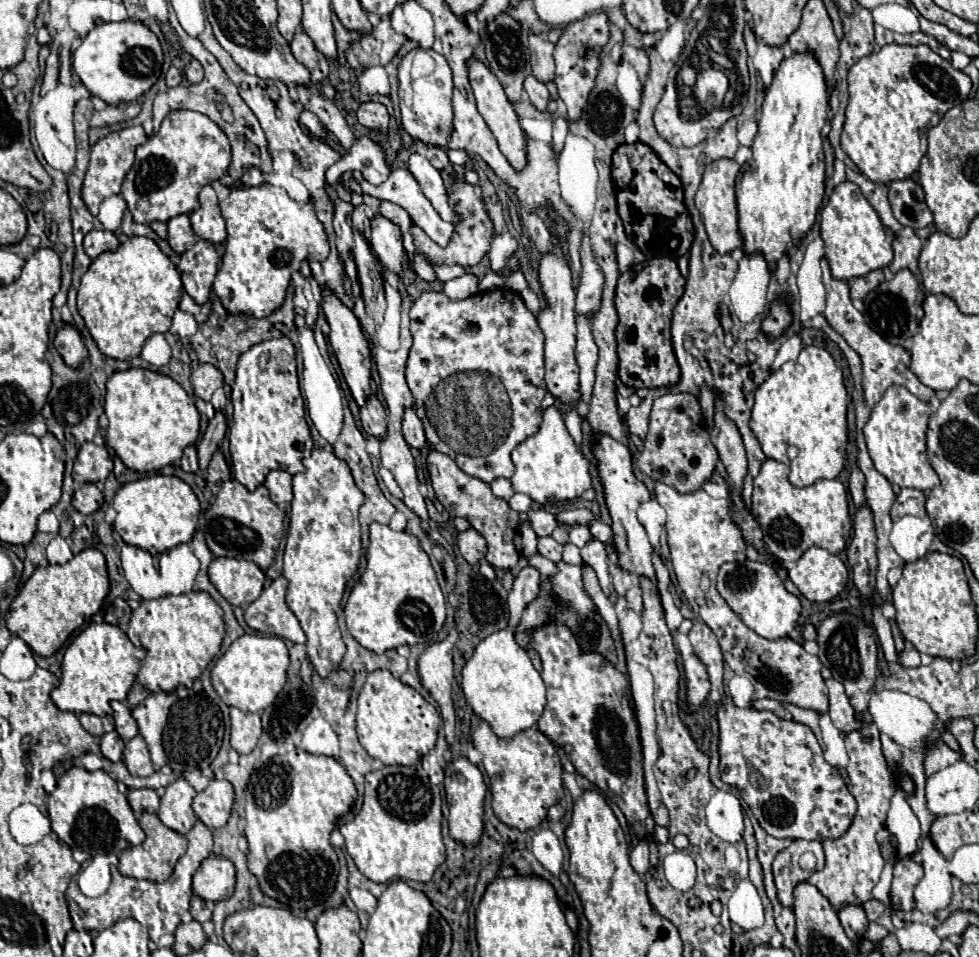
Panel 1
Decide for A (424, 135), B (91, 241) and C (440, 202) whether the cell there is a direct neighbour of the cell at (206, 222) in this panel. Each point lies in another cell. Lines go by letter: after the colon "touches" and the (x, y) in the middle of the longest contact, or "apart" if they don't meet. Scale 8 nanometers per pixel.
A: apart
B: apart
C: apart

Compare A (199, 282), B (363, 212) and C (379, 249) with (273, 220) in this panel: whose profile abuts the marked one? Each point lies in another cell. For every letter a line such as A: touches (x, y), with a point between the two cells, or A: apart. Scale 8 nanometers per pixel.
A: touches (217, 271)
B: apart
C: apart

